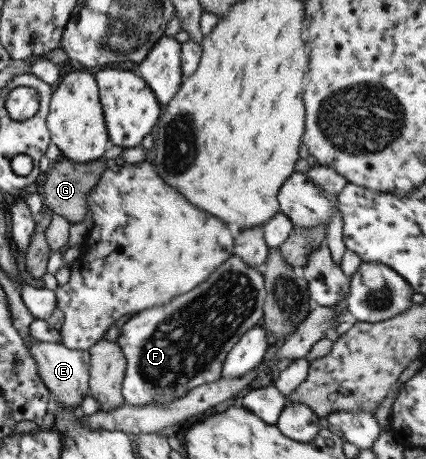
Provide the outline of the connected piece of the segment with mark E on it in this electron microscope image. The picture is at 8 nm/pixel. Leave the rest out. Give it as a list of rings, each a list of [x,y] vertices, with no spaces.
[[[31,335],[25,345],[37,365],[38,375],[45,384],[50,399],[65,408],[79,407],[83,397],[88,393],[89,352],[67,349],[59,343],[39,341]]]

